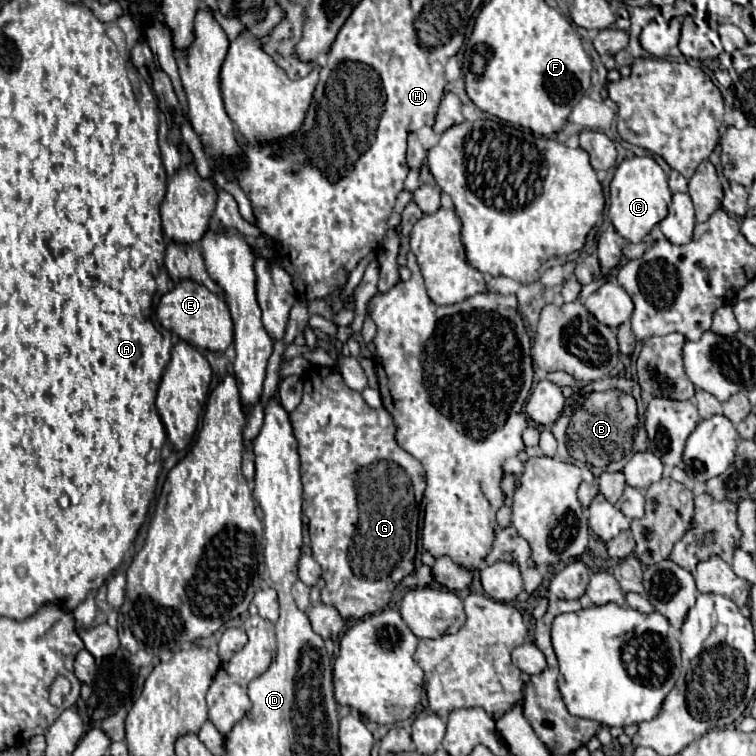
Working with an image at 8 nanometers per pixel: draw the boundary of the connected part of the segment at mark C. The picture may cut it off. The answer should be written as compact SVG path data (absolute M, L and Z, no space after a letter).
M634 156L634 158L626 158L612 182L610 182L610 220L616 228L616 232L626 238L628 242L640 242L646 234L650 234L650 230L666 218L668 214L668 206L672 200L672 190L668 188L668 176L664 174L664 170L654 162L654 158L650 156Z

